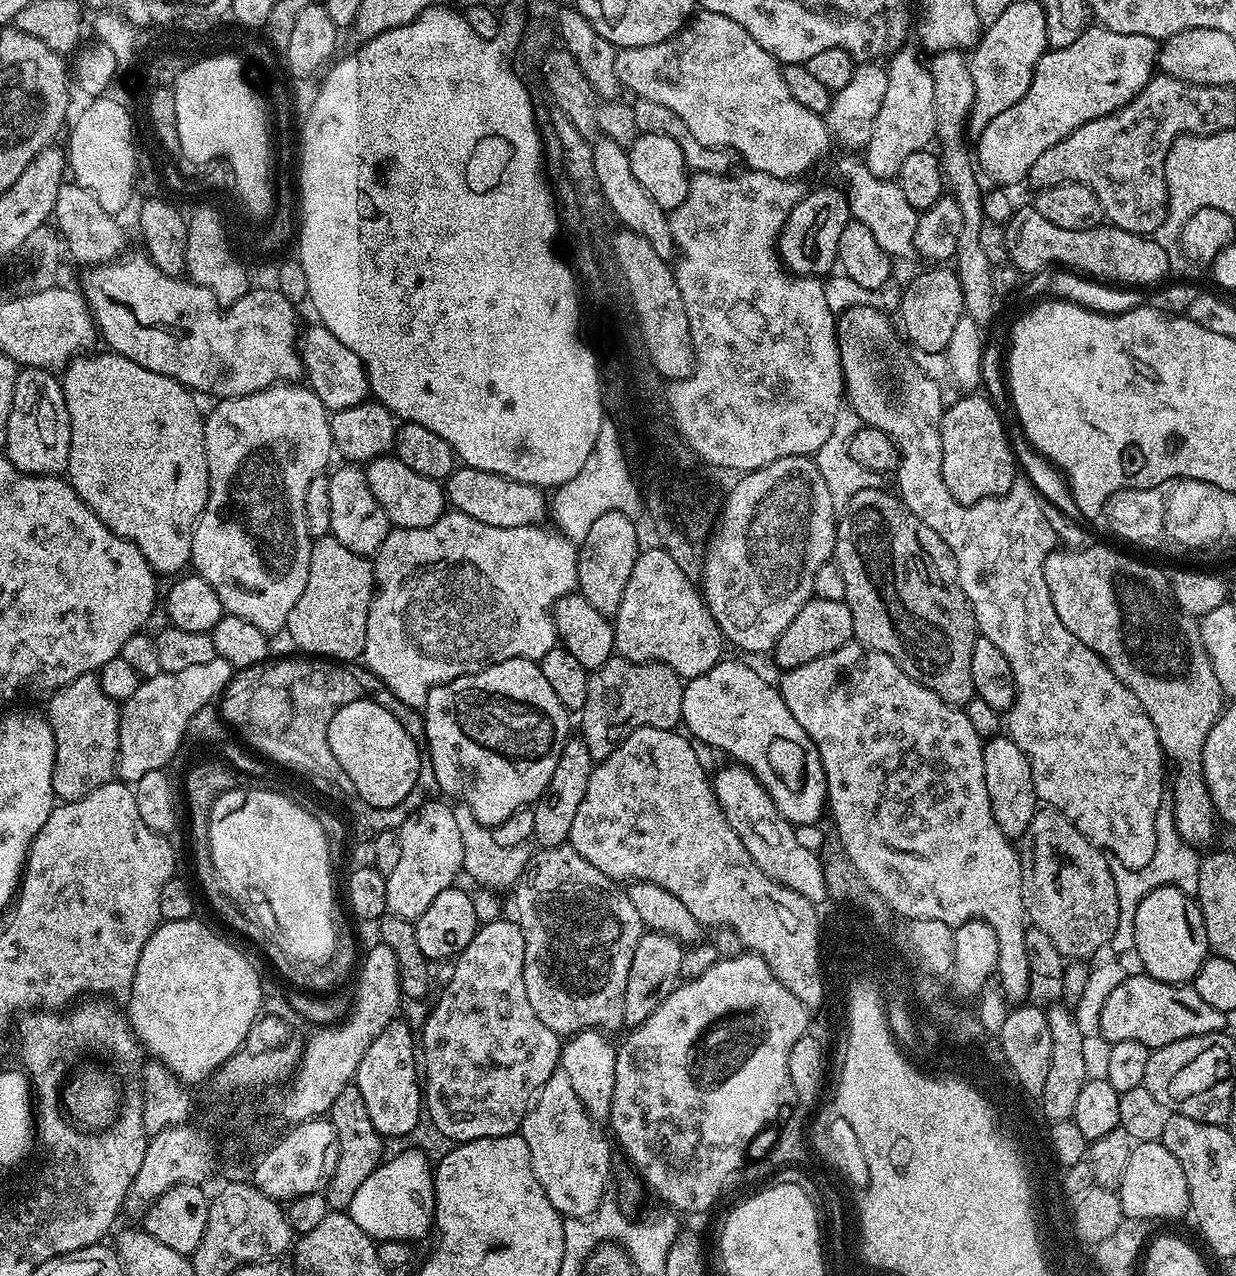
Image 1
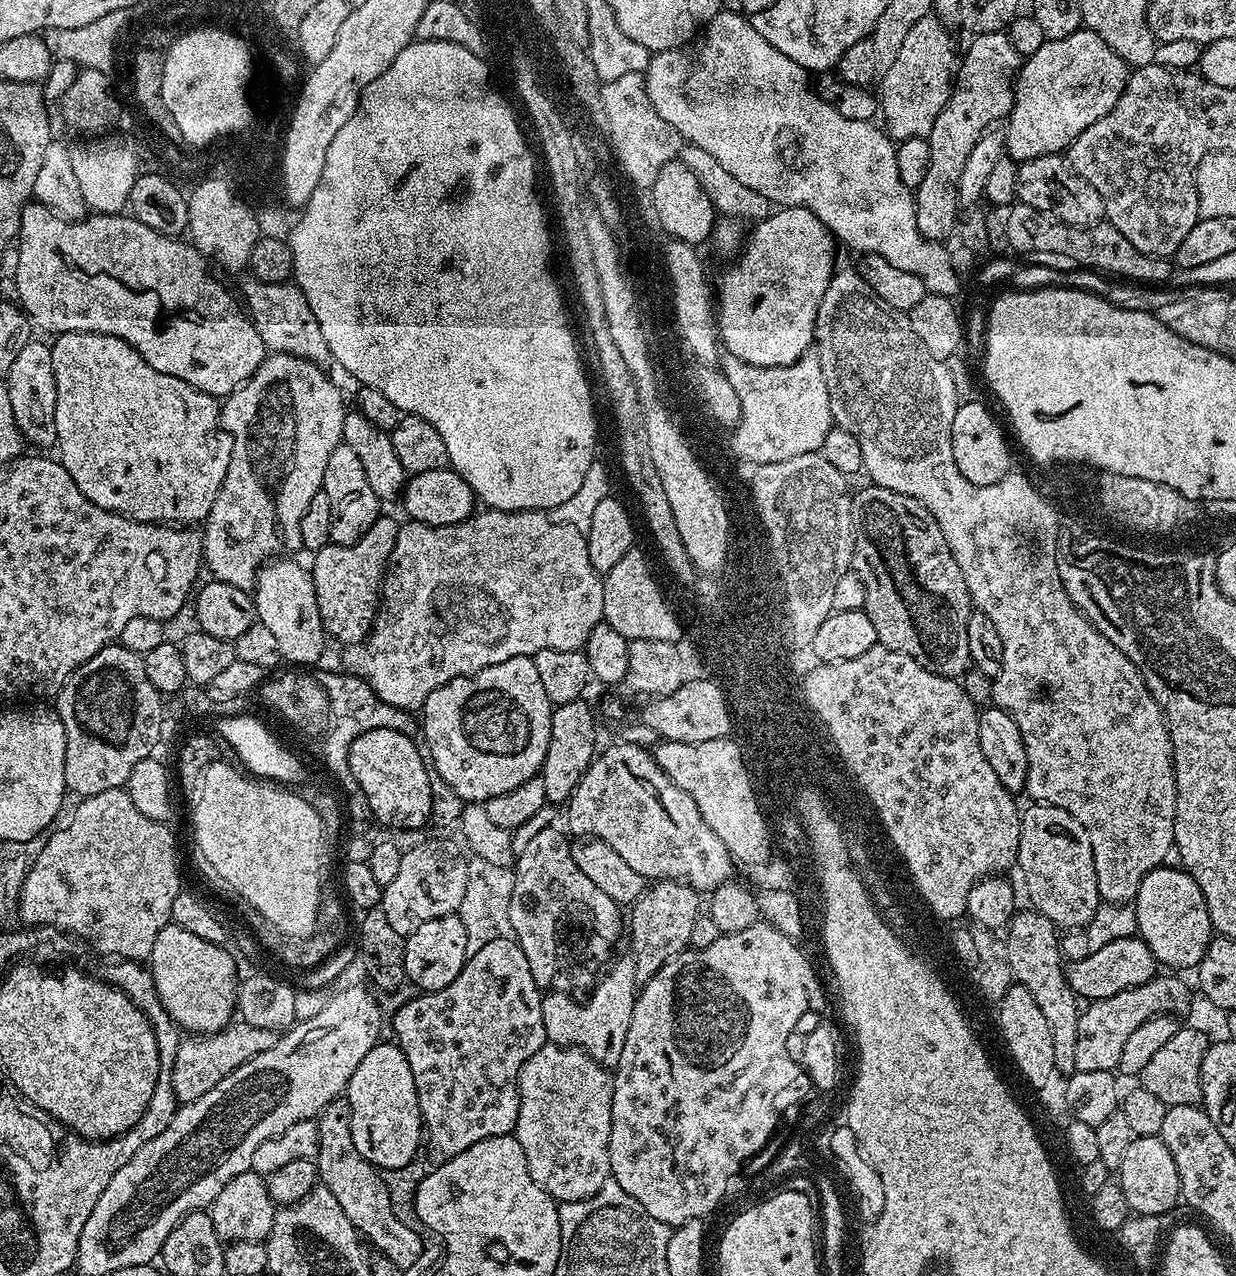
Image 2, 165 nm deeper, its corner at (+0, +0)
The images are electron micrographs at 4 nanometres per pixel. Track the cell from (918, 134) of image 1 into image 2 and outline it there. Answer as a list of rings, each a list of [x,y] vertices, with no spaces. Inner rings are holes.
[[[935,14],[914,22],[914,26],[910,26],[910,34],[906,34],[898,50],[898,58],[883,69],[878,87],[878,108],[882,120],[884,116],[883,127],[893,141],[927,138],[930,130],[934,130],[934,118],[938,118],[948,104],[958,67],[958,48],[956,52],[948,32],[951,31]]]

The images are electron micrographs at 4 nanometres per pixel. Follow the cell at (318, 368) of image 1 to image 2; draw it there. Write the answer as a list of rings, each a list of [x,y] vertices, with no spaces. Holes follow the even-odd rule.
[[[248,278],[244,284],[242,304],[256,324],[258,334],[269,353],[285,352],[321,366],[332,360],[326,346],[326,337],[322,334],[322,326],[318,326],[318,318],[314,318],[314,310],[310,310],[306,294],[302,294],[295,282],[263,284],[258,279]]]

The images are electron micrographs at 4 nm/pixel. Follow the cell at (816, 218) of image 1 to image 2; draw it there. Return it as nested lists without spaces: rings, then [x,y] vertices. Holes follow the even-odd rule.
[[[777,207],[753,228],[756,229],[749,236],[747,233],[737,260],[720,280],[718,311],[714,316],[719,343],[727,355],[759,368],[790,366],[813,347],[818,306],[822,306],[822,294],[826,294],[826,286],[830,286],[832,273],[838,268],[838,244],[832,231],[808,208]]]

